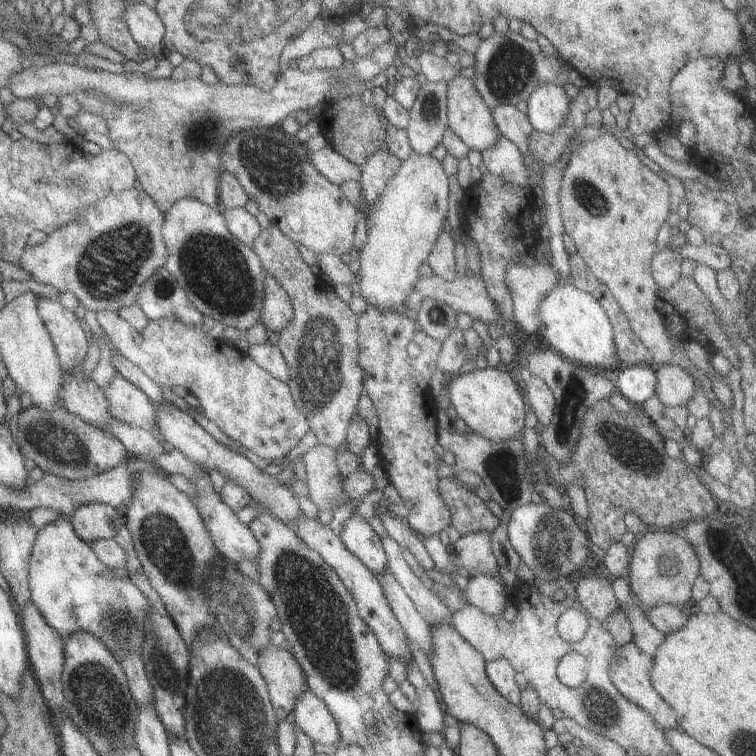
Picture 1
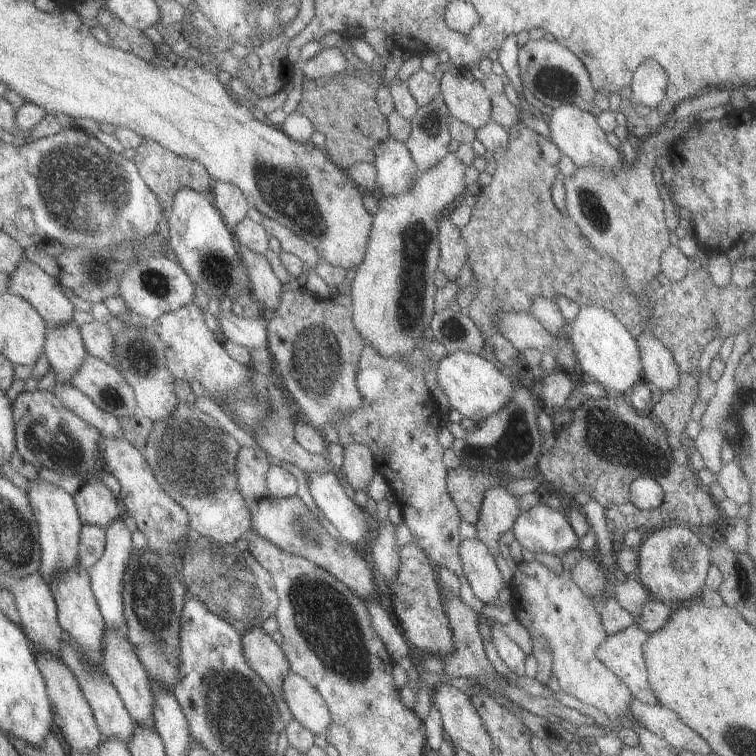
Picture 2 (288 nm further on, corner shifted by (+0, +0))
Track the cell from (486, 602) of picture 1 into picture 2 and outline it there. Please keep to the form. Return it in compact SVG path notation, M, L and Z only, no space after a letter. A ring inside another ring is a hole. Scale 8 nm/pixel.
M463 540L459 544L459 558L463 562L463 580L469 584L469 592L485 604L493 604L501 588L505 588L501 574L495 568L495 558L489 554L487 546L477 540Z

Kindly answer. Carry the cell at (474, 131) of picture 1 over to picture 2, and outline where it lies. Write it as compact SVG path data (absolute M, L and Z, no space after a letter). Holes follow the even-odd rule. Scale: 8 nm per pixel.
M451 68L451 70L447 70L447 72L441 76L439 90L441 90L443 102L445 102L451 118L463 122L465 126L471 126L475 132L477 132L481 126L487 126L487 124L491 122L491 98L489 98L489 94L487 94L487 90L483 90L481 82L475 80L475 78L469 74L469 68Z

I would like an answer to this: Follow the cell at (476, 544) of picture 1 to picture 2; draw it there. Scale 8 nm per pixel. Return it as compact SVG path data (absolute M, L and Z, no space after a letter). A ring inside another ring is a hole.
M495 486L485 492L479 520L475 522L475 538L481 540L493 558L499 556L499 538L503 532L511 530L515 518L521 514L517 498L507 494L503 486Z

